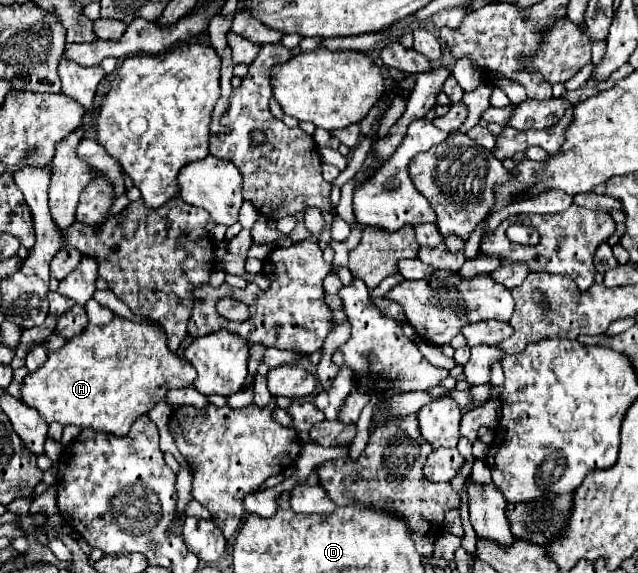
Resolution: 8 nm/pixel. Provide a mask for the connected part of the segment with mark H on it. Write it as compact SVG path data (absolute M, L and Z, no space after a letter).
M114 316L106 326L88 324L82 336L48 354L42 368L28 374L20 386L24 404L36 408L46 424L74 424L114 436L126 436L138 416L148 414L170 390L192 386L196 370L166 346L158 324L132 322Z

